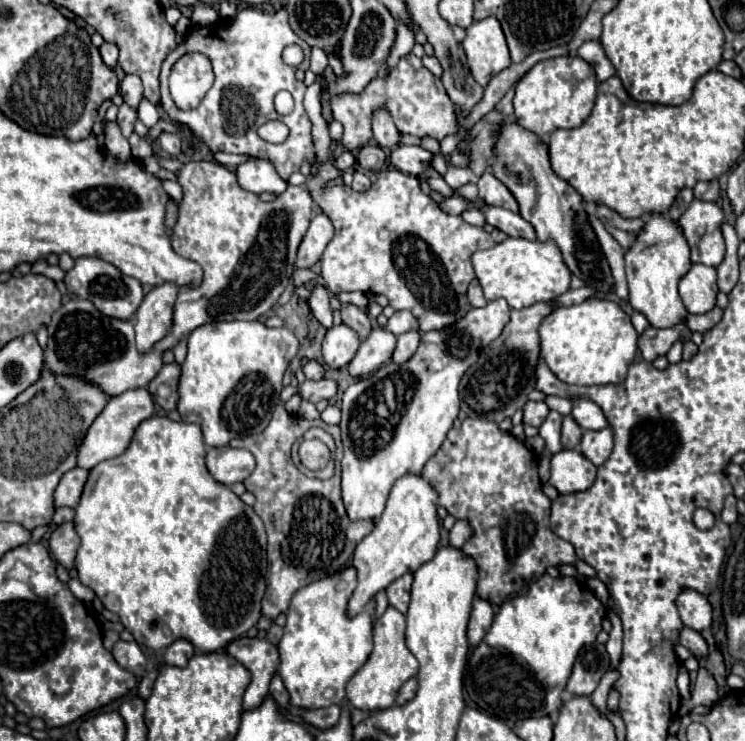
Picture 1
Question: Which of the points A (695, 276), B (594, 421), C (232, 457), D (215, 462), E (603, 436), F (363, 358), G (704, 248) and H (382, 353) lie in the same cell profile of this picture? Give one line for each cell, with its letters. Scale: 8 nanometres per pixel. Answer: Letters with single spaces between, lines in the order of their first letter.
A
B
C D
E
F H
G

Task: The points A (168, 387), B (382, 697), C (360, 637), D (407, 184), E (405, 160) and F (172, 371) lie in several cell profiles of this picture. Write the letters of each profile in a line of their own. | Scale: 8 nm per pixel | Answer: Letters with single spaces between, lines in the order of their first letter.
A F
B
C
D
E

